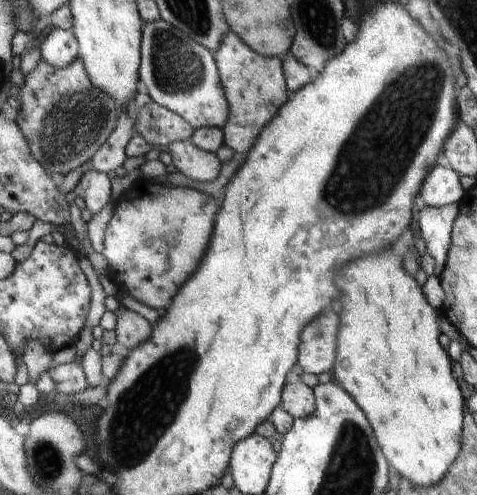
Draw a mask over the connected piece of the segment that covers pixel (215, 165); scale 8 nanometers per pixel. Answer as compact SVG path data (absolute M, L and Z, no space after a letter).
M191 140L177 141L168 147L174 166L184 176L200 182L218 178L222 163L216 153L198 148Z

